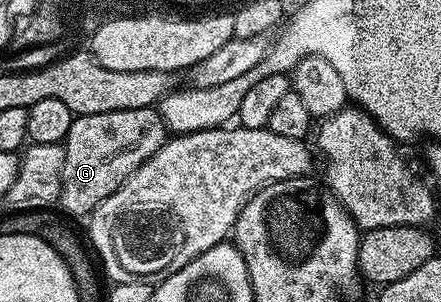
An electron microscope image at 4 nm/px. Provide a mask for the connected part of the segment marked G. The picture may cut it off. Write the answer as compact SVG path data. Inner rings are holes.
M131 108L119 112L99 112L98 114L78 114L73 119L71 128L64 140L65 155L63 156L63 176L61 177L61 197L59 206L66 210L66 215L84 219L93 213L93 209L111 192L115 192L133 175L140 166L167 141L165 122L160 113L153 108Z

